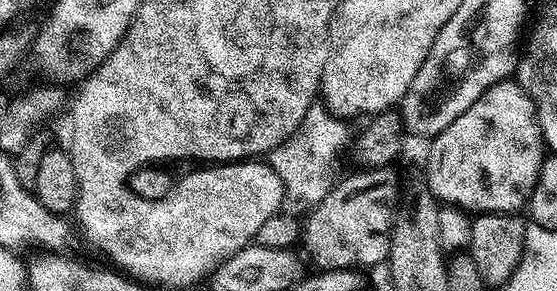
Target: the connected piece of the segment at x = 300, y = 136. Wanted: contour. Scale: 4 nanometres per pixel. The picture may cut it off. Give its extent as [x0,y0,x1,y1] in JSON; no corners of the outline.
[268,103,350,203]

